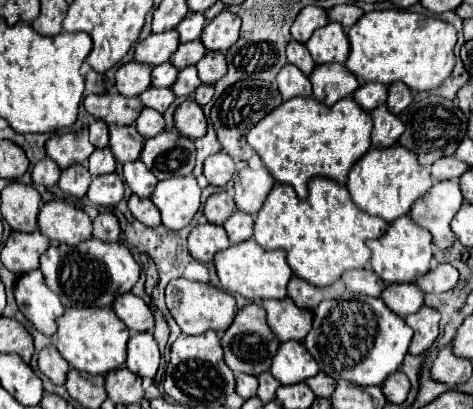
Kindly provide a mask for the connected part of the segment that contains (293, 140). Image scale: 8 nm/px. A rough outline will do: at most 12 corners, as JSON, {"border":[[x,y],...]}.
{"border":[[291,98],[247,132],[271,176],[307,198],[347,184],[371,146],[353,100]]}

